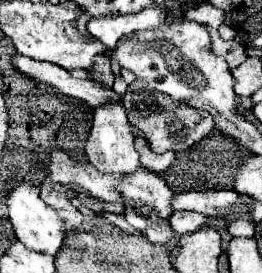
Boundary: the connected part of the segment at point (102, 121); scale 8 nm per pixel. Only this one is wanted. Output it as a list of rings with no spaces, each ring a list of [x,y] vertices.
[[[107,104],[95,110],[95,118],[93,118],[93,128],[85,146],[85,152],[89,156],[89,162],[93,164],[93,168],[97,168],[99,172],[109,172],[109,174],[129,174],[135,172],[141,164],[139,164],[139,152],[135,150],[135,136],[133,136],[133,128],[125,116],[125,108],[121,104]]]

